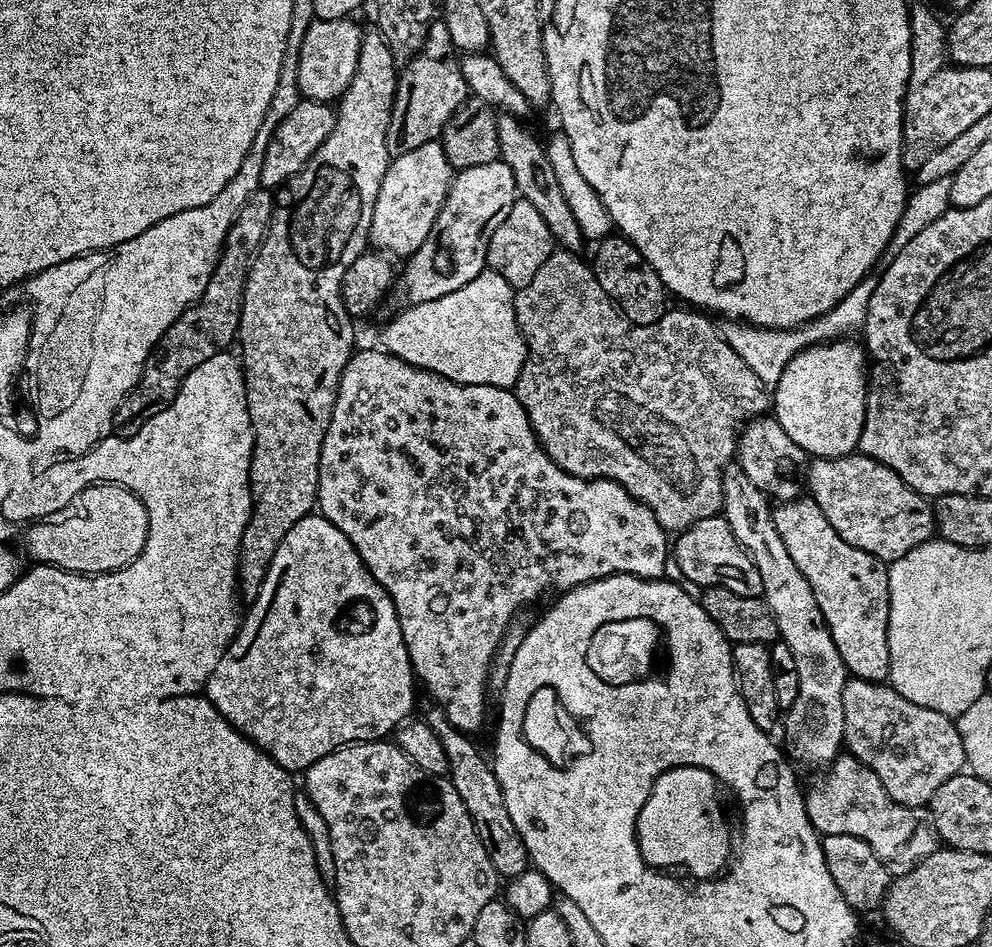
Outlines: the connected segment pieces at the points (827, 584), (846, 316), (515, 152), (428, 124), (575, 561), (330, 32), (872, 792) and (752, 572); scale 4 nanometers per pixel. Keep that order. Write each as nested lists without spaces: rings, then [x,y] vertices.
[[[788,498],[777,504],[780,505],[772,508],[774,526],[782,537],[782,542],[786,542],[786,550],[790,550],[794,566],[798,566],[806,582],[810,582],[810,590],[814,590],[814,598],[824,616],[825,624],[828,625],[828,632],[834,638],[834,646],[838,646],[838,654],[842,654],[842,662],[857,680],[887,681],[890,662],[888,564],[876,556],[866,554],[866,550],[858,550],[858,546],[850,546],[850,542],[842,542],[834,526],[826,522],[826,514],[822,514],[822,510],[818,510],[818,506],[810,498]]]
[[[869,274],[864,276],[862,282],[854,286],[842,302],[838,302],[836,308],[831,308],[819,320],[812,321],[811,324],[803,325],[797,329],[778,329],[778,328],[758,328],[755,326],[747,329],[748,335],[731,337],[730,343],[734,354],[746,362],[748,369],[756,375],[760,383],[765,386],[775,386],[778,378],[782,378],[782,370],[795,356],[803,352],[805,348],[811,348],[821,342],[831,342],[839,340],[852,334],[852,331],[863,329],[866,310],[870,302],[870,295],[877,289],[878,278]]]
[[[501,115],[496,121],[498,142],[500,143],[499,159],[503,160],[506,166],[510,166],[510,171],[514,174],[514,186],[516,187],[519,199],[530,202],[538,214],[550,226],[550,234],[553,241],[561,249],[576,250],[582,244],[578,222],[570,205],[566,202],[566,197],[562,194],[562,188],[558,184],[558,177],[551,165],[546,147],[539,144],[526,129],[519,119],[511,115]]]
[[[443,18],[433,19],[424,43],[396,77],[396,93],[386,134],[389,157],[406,154],[423,143],[435,141],[448,120],[467,103],[469,97],[468,83],[462,76],[458,53],[450,42],[450,30],[446,30]]]
[[[376,348],[354,351],[342,370],[333,416],[321,443],[316,500],[318,512],[334,522],[334,526],[338,526],[346,538],[350,538],[354,550],[358,550],[360,555],[359,563],[368,567],[372,575],[369,577],[383,586],[393,600],[415,679],[421,685],[424,683],[431,703],[440,708],[441,713],[446,714],[448,721],[460,732],[476,734],[484,724],[484,696],[489,695],[488,671],[491,660],[508,625],[521,611],[519,608],[534,603],[547,592],[563,594],[571,588],[607,576],[640,576],[643,580],[663,577],[663,566],[670,554],[670,536],[651,510],[645,504],[638,503],[615,480],[583,480],[580,476],[563,472],[544,453],[515,391],[498,386],[456,384],[444,376],[427,372],[425,368],[415,368],[391,352]]]
[[[313,19],[313,24],[304,32],[304,37],[299,38],[297,84],[300,87],[300,95],[305,100],[323,100],[325,102],[339,101],[341,94],[350,84],[350,78],[354,78],[354,70],[358,66],[358,50],[362,28],[354,22],[355,19],[319,20]]]
[[[841,754],[823,769],[812,780],[812,785],[807,785],[804,792],[804,805],[808,821],[814,825],[821,837],[834,834],[850,834],[854,838],[862,838],[878,854],[878,862],[886,866],[886,870],[893,876],[901,876],[910,870],[919,860],[925,860],[930,854],[934,854],[938,847],[936,828],[932,825],[929,813],[924,808],[907,808],[901,804],[895,804],[886,794],[882,782],[878,782],[878,774],[870,770],[861,760],[857,760],[851,754]]]
[[[723,515],[702,518],[685,528],[675,537],[674,555],[685,581],[701,589],[725,587],[734,594],[757,597],[762,593],[762,578],[758,575],[758,566],[750,562],[746,550],[738,542],[738,538],[734,538],[734,530],[730,530]]]

